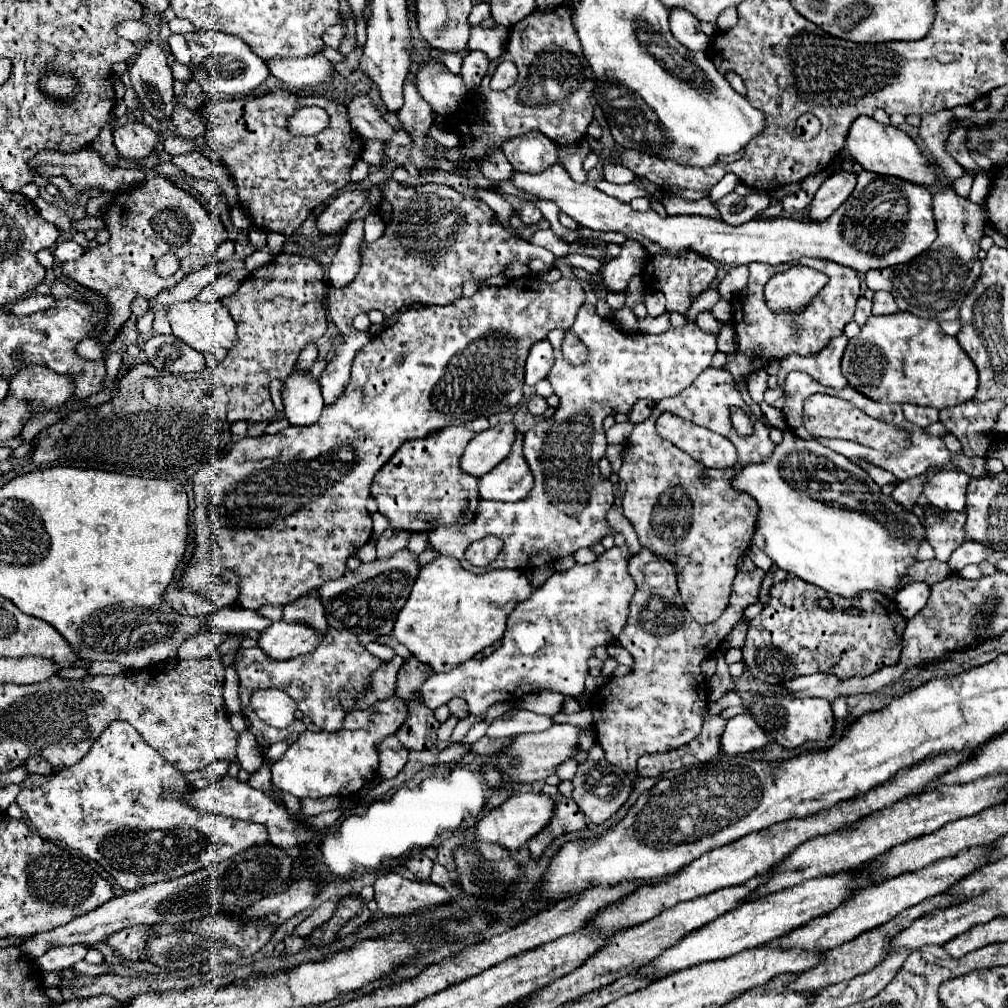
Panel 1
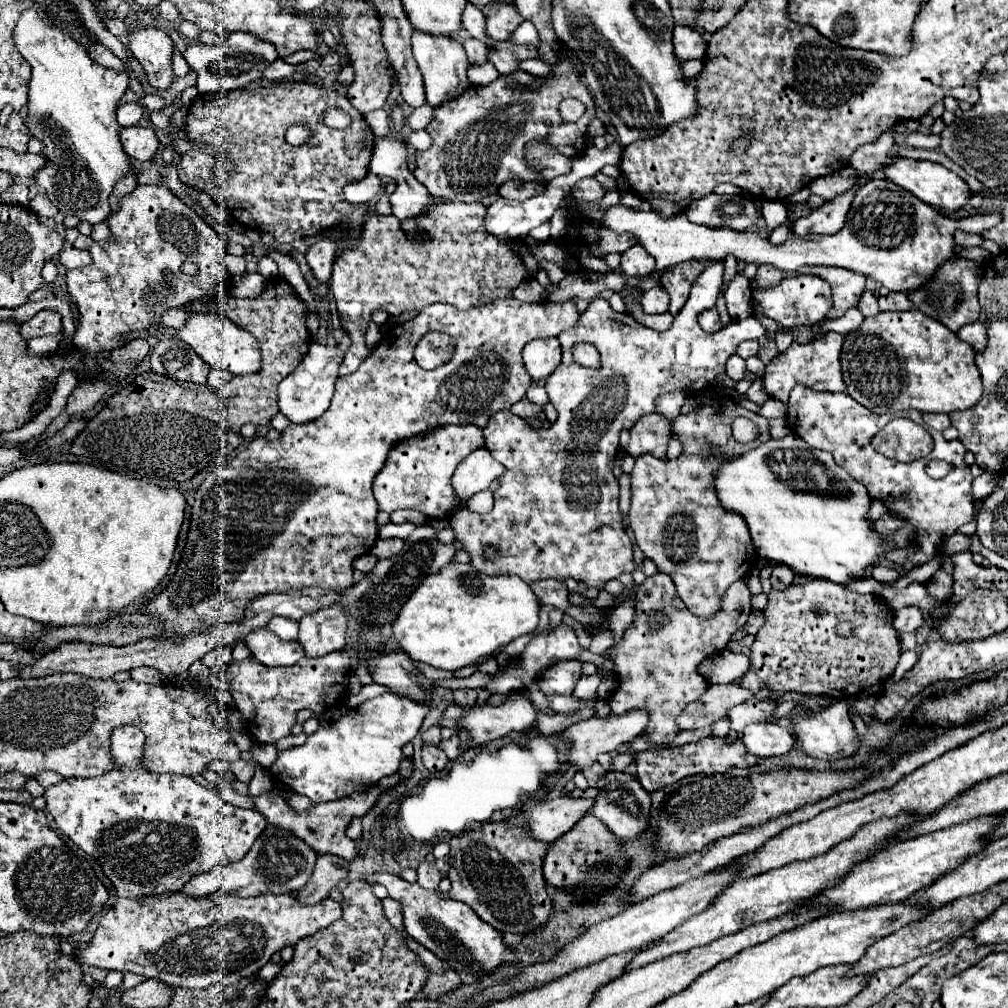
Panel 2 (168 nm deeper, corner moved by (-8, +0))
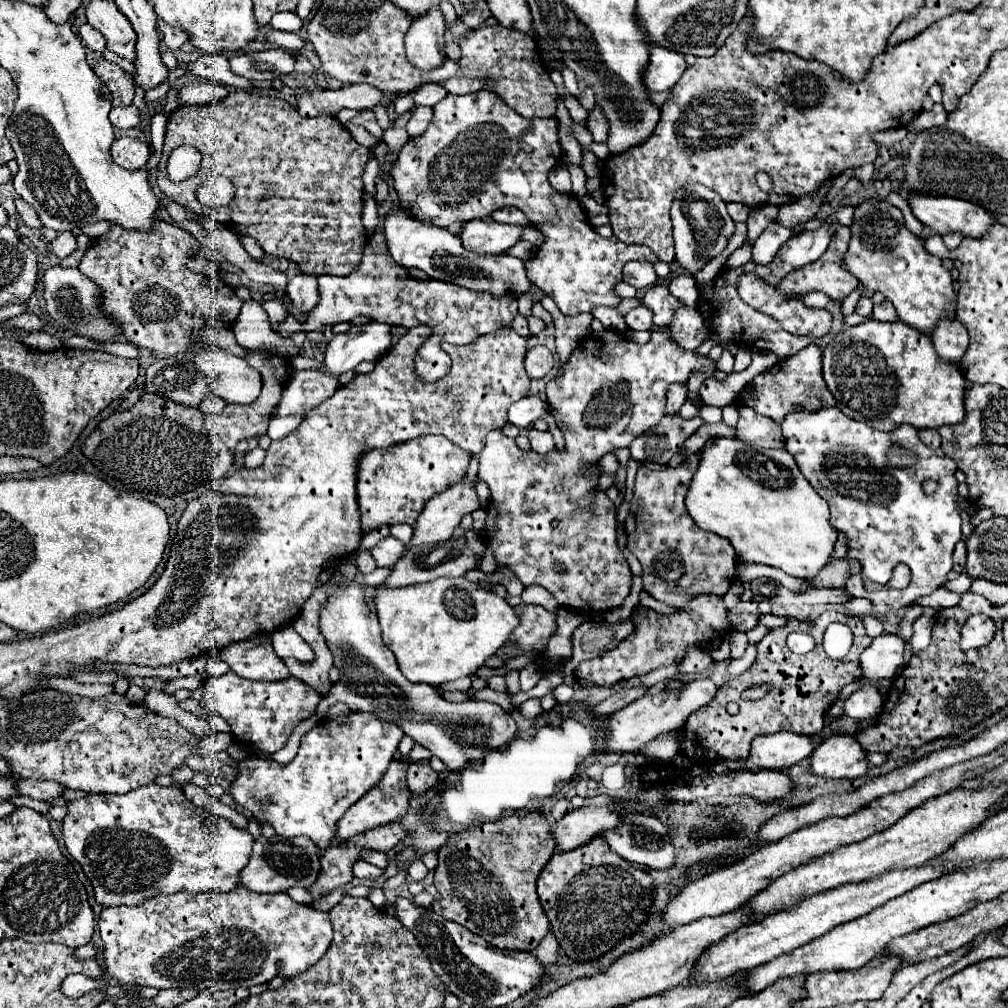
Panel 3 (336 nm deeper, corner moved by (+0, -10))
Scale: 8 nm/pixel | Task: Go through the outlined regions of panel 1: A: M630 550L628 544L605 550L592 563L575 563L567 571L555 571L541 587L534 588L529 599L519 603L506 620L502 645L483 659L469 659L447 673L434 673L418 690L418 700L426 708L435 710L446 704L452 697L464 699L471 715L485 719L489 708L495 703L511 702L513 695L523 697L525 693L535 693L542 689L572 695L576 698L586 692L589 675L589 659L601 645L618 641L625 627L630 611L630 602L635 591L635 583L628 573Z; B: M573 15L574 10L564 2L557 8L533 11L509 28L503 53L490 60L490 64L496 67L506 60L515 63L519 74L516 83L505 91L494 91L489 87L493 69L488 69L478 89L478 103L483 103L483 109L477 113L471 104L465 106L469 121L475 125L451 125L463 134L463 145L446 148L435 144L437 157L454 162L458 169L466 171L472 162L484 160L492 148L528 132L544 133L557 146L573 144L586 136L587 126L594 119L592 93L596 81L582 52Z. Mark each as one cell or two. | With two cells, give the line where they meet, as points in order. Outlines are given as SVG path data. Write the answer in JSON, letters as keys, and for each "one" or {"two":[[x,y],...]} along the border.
{"A":"one","B":"one"}

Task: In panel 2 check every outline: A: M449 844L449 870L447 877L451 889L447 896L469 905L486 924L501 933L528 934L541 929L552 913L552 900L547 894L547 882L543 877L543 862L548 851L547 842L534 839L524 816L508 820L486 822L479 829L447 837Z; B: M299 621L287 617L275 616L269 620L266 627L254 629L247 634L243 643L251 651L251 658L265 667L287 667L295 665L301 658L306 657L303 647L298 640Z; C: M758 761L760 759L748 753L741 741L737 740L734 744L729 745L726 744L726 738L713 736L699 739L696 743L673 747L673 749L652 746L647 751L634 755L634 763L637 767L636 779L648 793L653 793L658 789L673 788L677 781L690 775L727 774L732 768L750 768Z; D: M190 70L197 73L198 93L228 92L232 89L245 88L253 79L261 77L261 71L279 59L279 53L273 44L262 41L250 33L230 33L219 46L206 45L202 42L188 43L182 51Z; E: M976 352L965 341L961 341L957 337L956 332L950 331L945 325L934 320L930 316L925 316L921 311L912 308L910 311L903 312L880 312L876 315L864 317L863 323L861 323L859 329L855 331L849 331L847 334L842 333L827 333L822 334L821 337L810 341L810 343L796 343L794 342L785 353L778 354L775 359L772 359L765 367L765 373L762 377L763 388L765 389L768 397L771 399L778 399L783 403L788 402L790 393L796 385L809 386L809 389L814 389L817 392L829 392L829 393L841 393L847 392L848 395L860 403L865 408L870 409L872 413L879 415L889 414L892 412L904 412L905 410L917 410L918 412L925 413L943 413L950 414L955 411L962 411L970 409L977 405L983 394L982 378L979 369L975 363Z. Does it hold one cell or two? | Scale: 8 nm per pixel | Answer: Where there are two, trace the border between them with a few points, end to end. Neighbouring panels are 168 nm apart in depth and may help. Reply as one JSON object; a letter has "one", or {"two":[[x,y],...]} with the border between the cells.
{"A":"one","B":{"two":[[266,625],[282,640],[297,640]]},"C":"one","D":"one","E":{"two":[[844,334],[840,346],[839,363],[846,391]]}}

